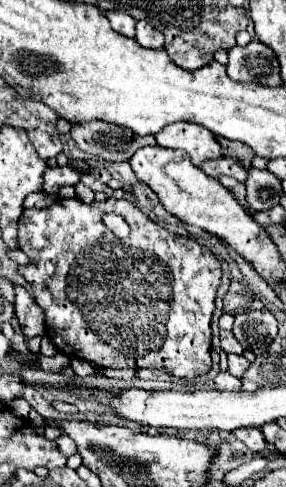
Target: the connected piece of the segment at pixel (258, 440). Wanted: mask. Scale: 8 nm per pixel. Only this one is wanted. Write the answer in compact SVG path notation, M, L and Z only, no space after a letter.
M248 427L248 429L236 429L236 431L232 431L232 435L238 441L242 441L254 453L262 453L266 449L264 435L260 435L260 429L256 429L256 427L254 429L252 427Z

